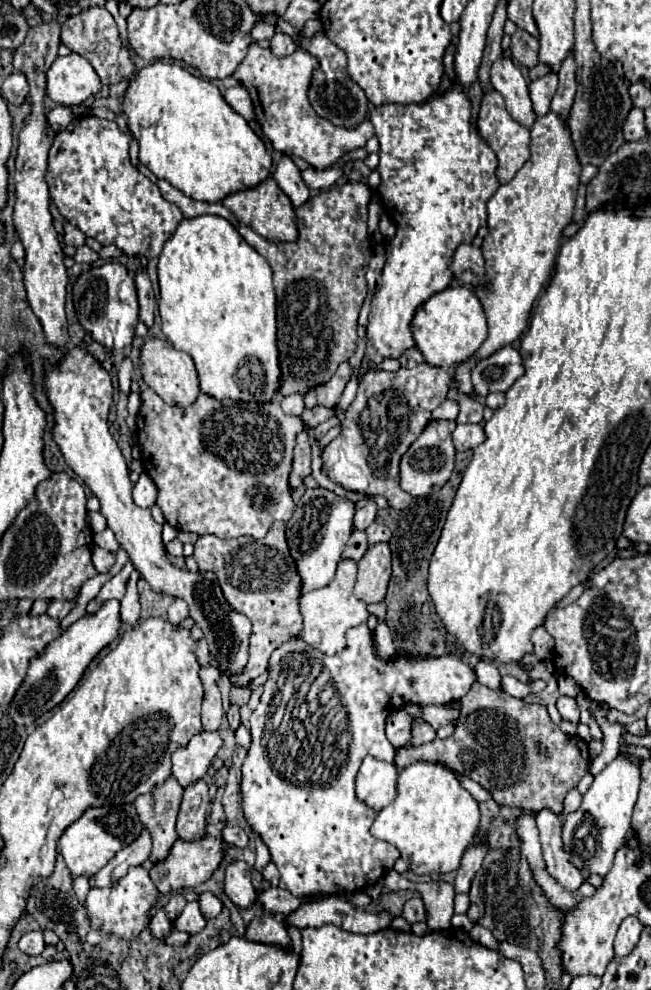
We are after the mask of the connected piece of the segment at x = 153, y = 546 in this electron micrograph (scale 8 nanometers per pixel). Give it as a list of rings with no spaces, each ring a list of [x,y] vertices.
[[[73,348],[59,366],[47,366],[45,388],[47,398],[55,408],[57,424],[53,428],[53,438],[71,470],[81,476],[91,492],[99,498],[101,514],[105,516],[107,526],[115,532],[119,546],[127,552],[135,570],[153,592],[185,600],[189,606],[189,616],[195,620],[195,626],[203,630],[209,652],[219,656],[215,660],[223,666],[225,674],[241,674],[249,658],[249,618],[245,614],[237,614],[229,606],[213,572],[191,574],[169,562],[165,544],[161,540],[163,526],[151,518],[151,510],[139,508],[131,498],[129,468],[107,428],[107,414],[113,402],[111,376],[83,348]]]

